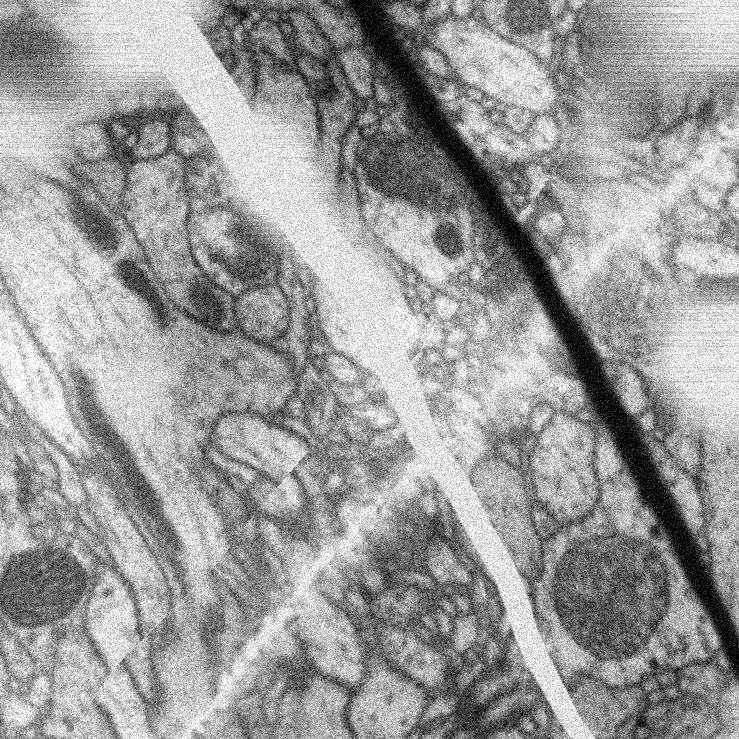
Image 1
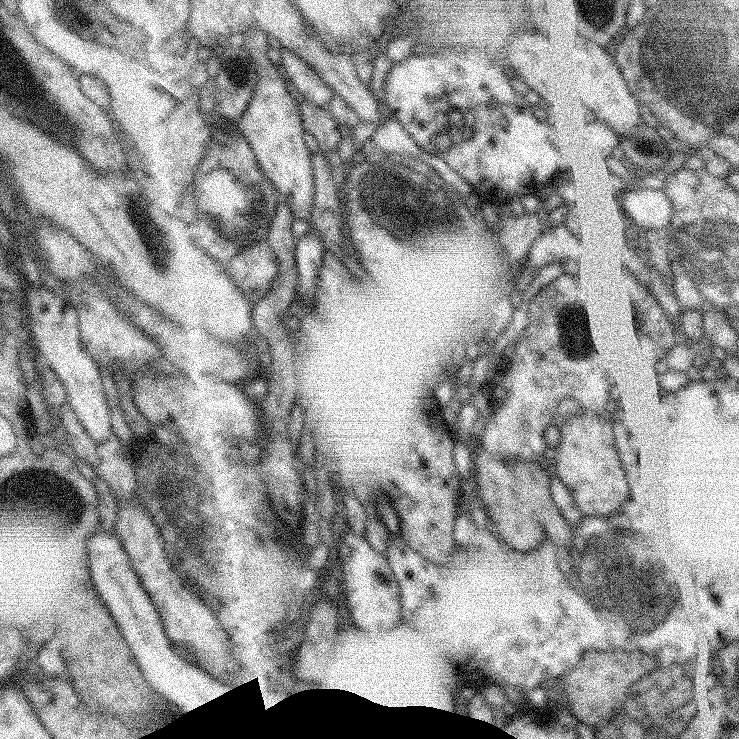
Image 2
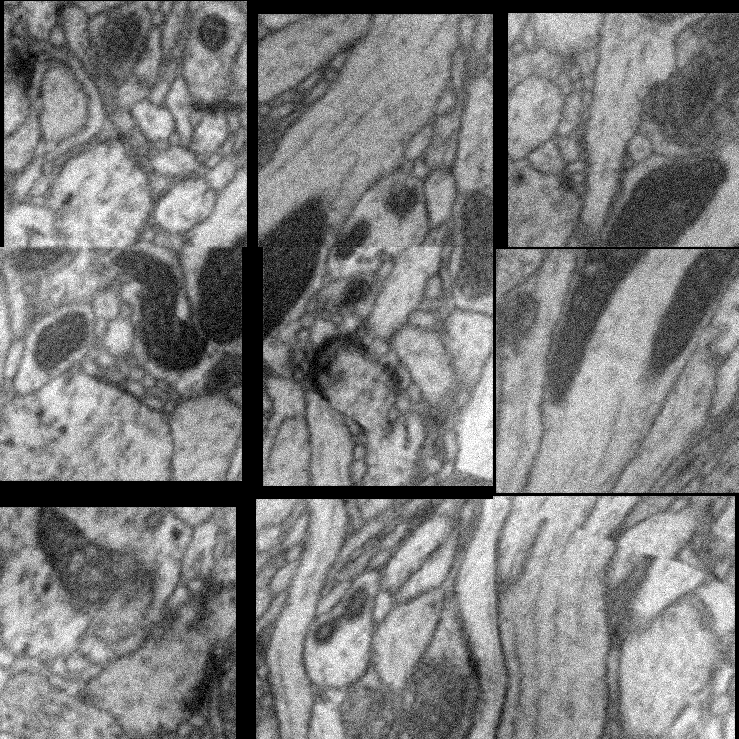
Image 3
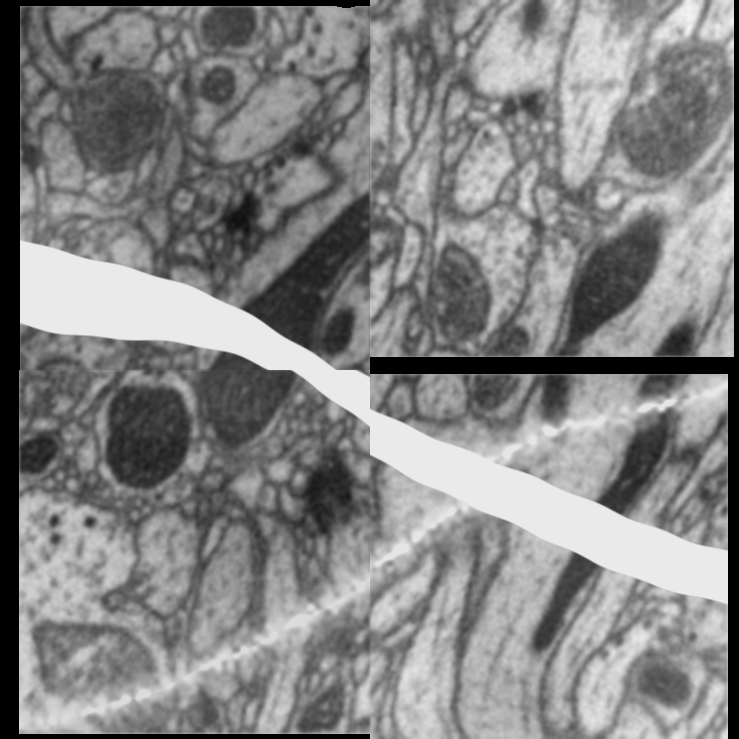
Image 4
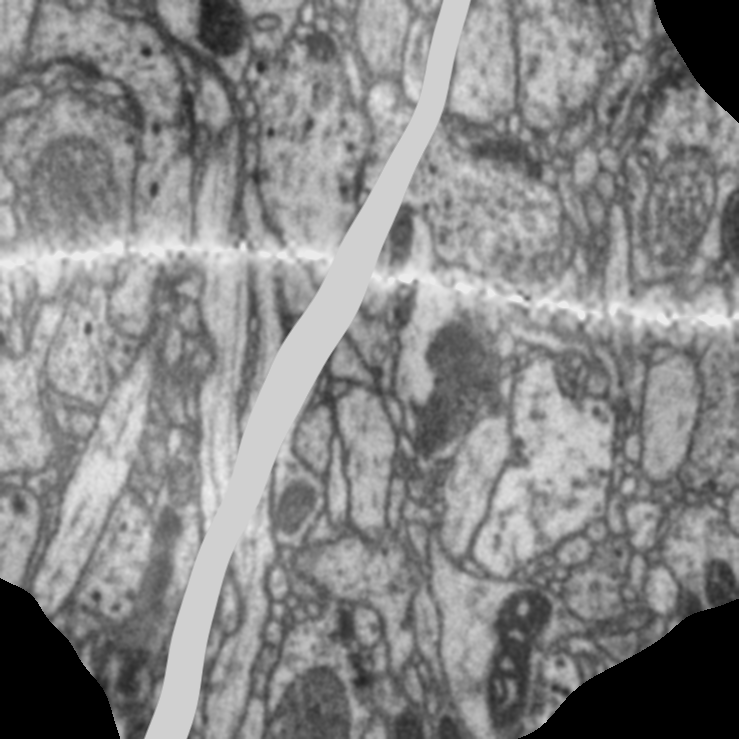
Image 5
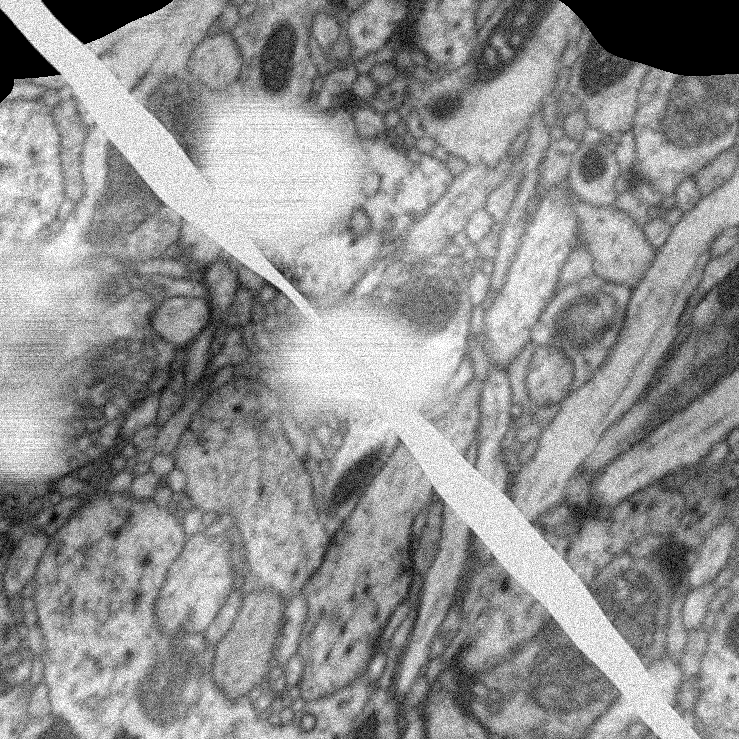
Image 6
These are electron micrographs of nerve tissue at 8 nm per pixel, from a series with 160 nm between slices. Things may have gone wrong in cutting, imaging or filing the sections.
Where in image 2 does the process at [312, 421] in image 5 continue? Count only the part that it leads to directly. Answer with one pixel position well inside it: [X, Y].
[253, 270]

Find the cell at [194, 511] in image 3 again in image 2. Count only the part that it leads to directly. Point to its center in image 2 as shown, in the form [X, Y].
[587, 463]

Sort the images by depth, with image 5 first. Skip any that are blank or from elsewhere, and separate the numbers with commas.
5, 6, 2, 1, 4, 3

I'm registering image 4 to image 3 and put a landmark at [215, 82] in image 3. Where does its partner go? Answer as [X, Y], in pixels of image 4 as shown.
[225, 146]

